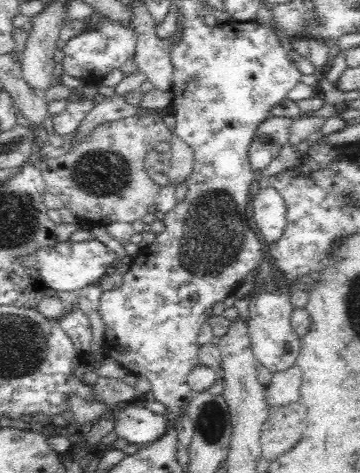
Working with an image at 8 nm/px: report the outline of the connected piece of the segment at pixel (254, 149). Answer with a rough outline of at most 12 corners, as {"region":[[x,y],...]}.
{"region":[[266,117],[248,154],[266,168],[288,142],[292,117]]}

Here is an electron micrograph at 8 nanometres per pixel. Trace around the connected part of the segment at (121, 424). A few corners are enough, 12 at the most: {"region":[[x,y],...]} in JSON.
{"region":[[128,404],[111,414],[118,438],[150,444],[167,432],[166,416]]}

